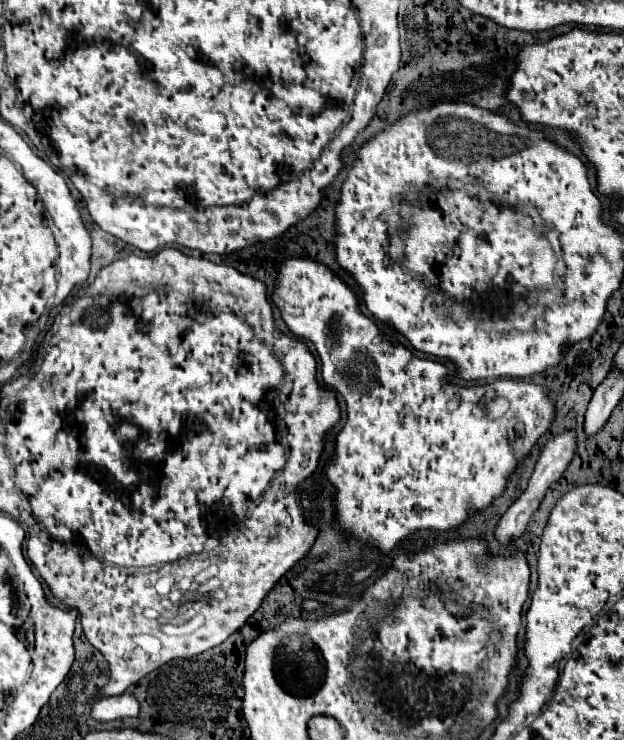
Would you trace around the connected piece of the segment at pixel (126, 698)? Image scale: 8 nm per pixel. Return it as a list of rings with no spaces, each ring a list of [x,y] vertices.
[[[119,694],[119,696],[105,696],[93,706],[93,718],[107,722],[107,720],[117,720],[117,718],[127,718],[127,716],[137,716],[139,714],[139,702],[133,694]]]

